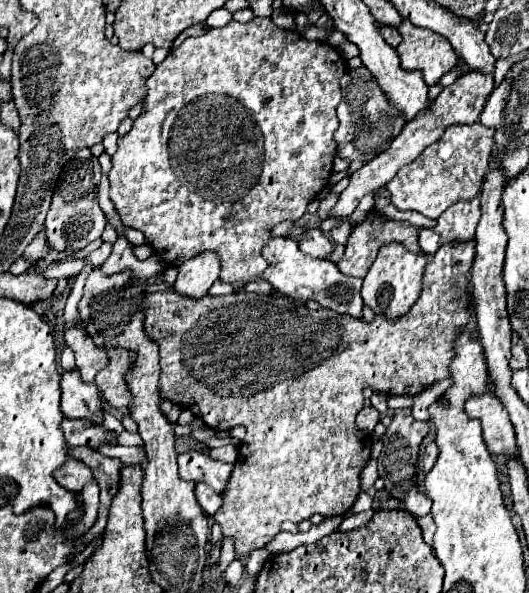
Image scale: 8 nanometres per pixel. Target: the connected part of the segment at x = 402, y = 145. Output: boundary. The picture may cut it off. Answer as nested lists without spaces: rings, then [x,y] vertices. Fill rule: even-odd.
[[[466,72],[466,74],[460,76],[454,84],[446,86],[446,88],[438,94],[438,98],[432,102],[432,108],[424,110],[424,114],[416,116],[412,122],[406,122],[404,130],[392,140],[392,144],[388,146],[388,150],[380,152],[376,158],[372,158],[370,162],[366,162],[360,170],[356,170],[356,172],[350,176],[348,188],[340,194],[336,206],[332,208],[332,216],[348,218],[348,216],[356,210],[358,202],[360,202],[366,194],[372,194],[372,192],[378,190],[380,186],[386,186],[404,164],[416,160],[426,146],[430,146],[432,142],[436,142],[436,140],[444,134],[444,130],[446,130],[448,126],[478,122],[480,110],[484,108],[484,102],[486,102],[486,98],[490,96],[492,90],[494,90],[494,78],[492,78],[492,76],[484,76],[484,74],[476,74],[476,72]]]

